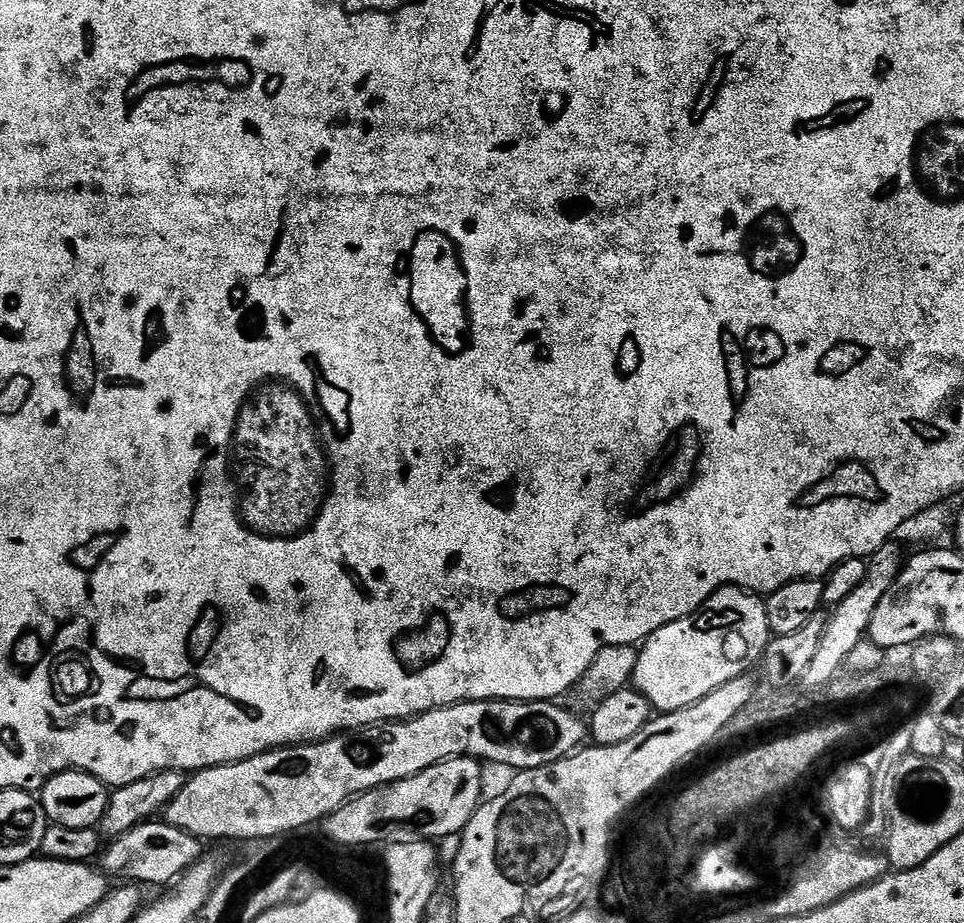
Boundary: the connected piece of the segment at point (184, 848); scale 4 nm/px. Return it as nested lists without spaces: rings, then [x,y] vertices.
[[[167,822],[139,824],[126,830],[126,834],[115,837],[109,844],[112,845],[103,849],[98,860],[104,875],[109,878],[117,876],[120,879],[117,881],[135,882],[140,886],[171,885],[204,854],[204,846],[199,837],[190,835],[186,830],[178,830]]]

